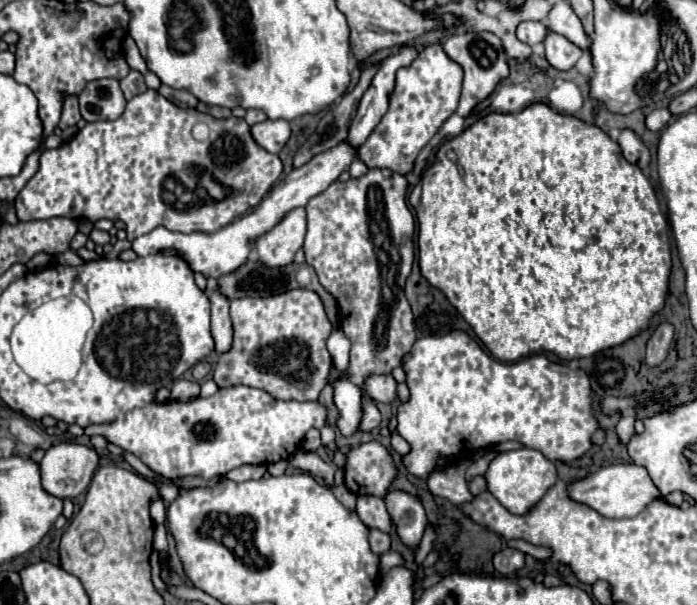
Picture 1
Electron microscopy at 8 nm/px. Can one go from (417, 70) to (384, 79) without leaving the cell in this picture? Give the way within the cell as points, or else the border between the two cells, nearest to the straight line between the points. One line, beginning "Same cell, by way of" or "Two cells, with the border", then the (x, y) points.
Two cells, with the border (372, 133), (388, 110), (388, 101), (390, 93), (394, 89), (398, 69), (410, 65), (418, 56), (420, 48)

